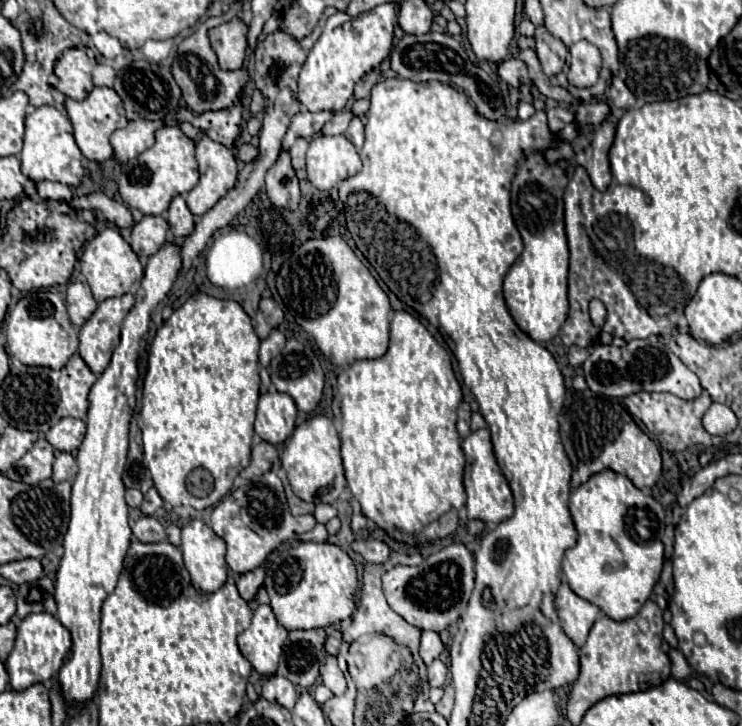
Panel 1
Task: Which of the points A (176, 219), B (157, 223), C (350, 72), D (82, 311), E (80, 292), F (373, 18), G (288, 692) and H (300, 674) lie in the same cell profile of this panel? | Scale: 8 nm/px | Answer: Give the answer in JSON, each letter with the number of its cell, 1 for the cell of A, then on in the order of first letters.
{"A":1,"B":2,"C":3,"D":4,"E":4,"F":3,"G":5,"H":6}

